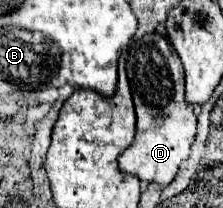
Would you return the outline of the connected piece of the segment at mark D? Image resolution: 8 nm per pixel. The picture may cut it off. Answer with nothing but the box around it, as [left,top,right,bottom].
[119,32,197,186]

